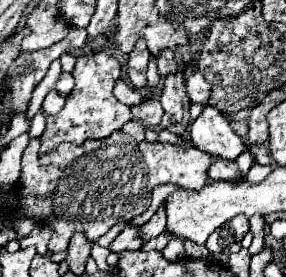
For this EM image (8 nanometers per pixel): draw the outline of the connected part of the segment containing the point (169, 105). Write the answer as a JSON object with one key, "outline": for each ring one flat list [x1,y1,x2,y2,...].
{"outline":[[176,49,176,59,180,63,180,69,178,73,174,75,168,75,164,79,164,89,162,89,162,107,164,107,164,117,160,121,160,127,162,129,168,129,176,135,184,135,188,131,188,125,190,125,190,97,186,95,186,89,184,89,184,63,180,59,180,49]]}

